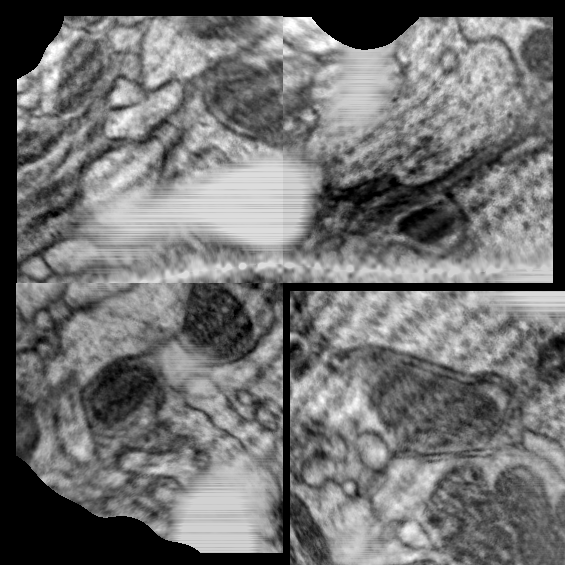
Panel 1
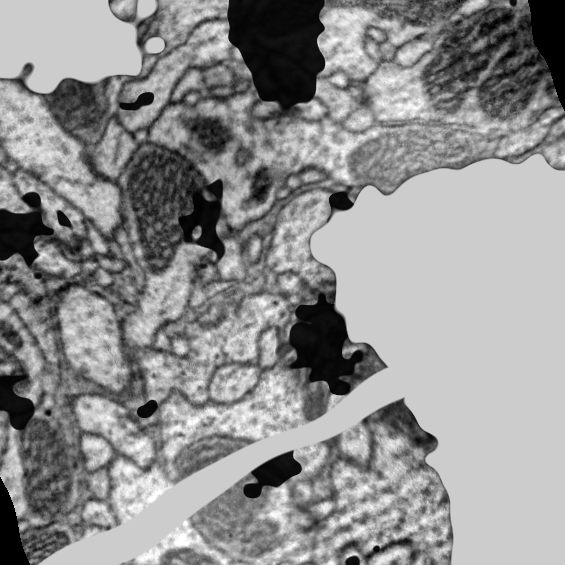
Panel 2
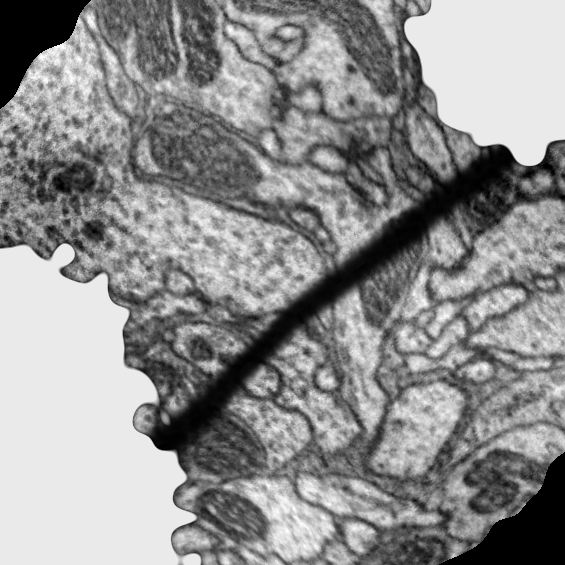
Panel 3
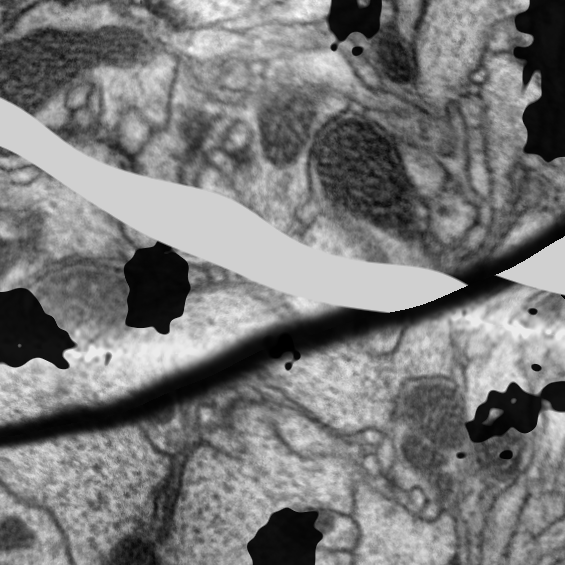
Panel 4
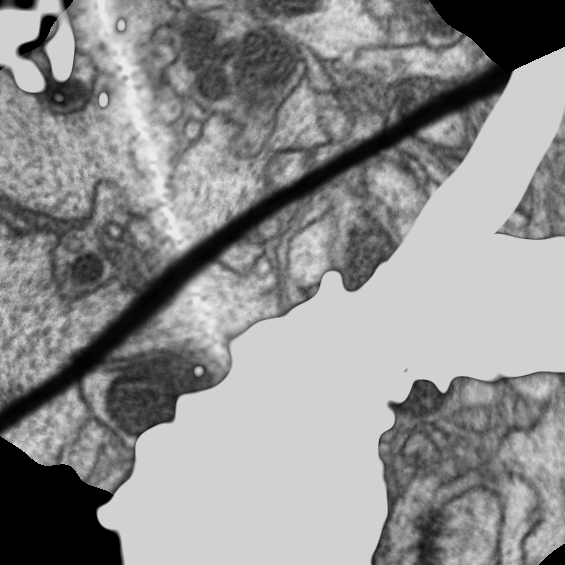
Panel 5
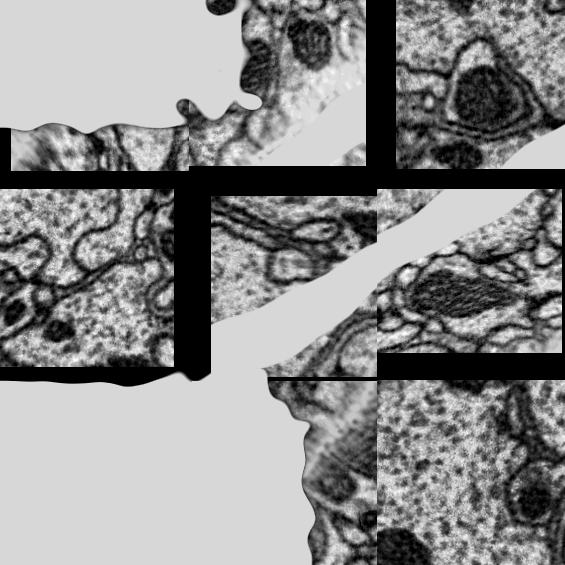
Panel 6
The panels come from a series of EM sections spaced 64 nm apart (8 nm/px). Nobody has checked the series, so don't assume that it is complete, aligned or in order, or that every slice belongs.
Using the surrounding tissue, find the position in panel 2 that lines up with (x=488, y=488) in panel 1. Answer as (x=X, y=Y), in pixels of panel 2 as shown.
(x=473, y=93)

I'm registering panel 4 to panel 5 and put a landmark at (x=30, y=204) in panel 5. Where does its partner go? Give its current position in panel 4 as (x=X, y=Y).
(x=180, y=503)

